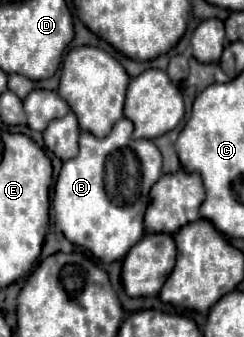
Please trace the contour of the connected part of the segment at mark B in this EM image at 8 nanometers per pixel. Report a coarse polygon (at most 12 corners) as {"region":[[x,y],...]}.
{"region":[[121,119],[81,133],[55,227],[105,263],[143,237],[161,153]]}

